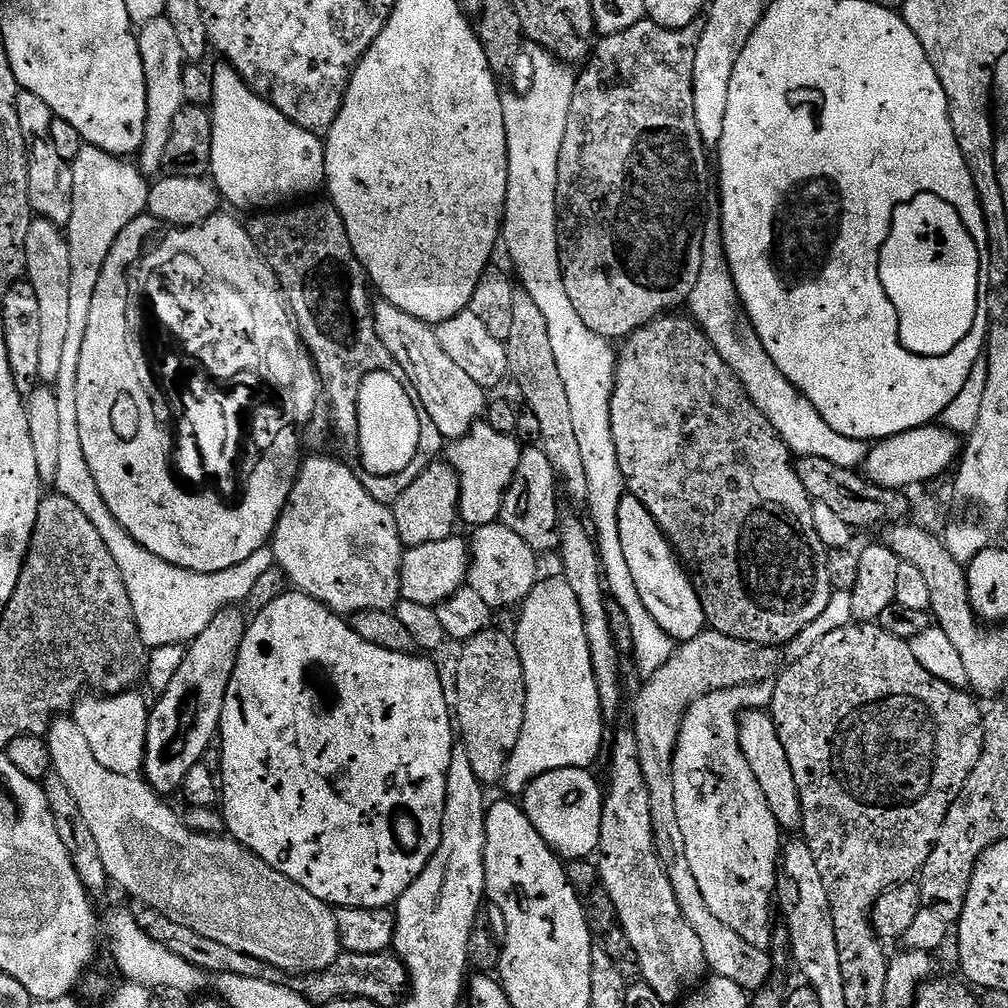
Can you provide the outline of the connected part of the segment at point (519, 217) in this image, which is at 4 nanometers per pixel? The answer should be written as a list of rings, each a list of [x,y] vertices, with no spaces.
[[[543,50],[533,51],[532,56],[532,85],[528,88],[525,96],[515,96],[514,93],[505,91],[500,97],[502,102],[502,114],[506,122],[506,146],[508,147],[508,189],[506,190],[506,206],[504,207],[504,227],[502,229],[503,247],[508,247],[508,256],[512,259],[512,264],[516,267],[514,271],[515,279],[518,281],[519,287],[526,293],[530,294],[530,298],[534,298],[534,306],[538,306],[538,310],[542,312],[546,318],[546,327],[550,334],[550,347],[554,350],[554,362],[558,366],[558,374],[562,378],[562,383],[566,385],[566,398],[570,402],[570,415],[574,422],[574,434],[578,438],[579,453],[582,454],[582,467],[586,470],[586,490],[588,491],[588,499],[586,501],[586,509],[588,508],[588,516],[592,519],[590,522],[591,531],[594,533],[596,541],[596,550],[600,556],[600,566],[602,569],[603,579],[606,581],[607,591],[610,593],[611,599],[616,600],[618,605],[626,612],[626,617],[630,618],[631,633],[633,635],[633,652],[632,656],[636,660],[636,668],[641,672],[641,677],[647,678],[652,673],[657,672],[669,658],[672,657],[674,651],[674,642],[663,630],[658,626],[658,622],[654,622],[654,618],[650,618],[650,614],[646,614],[646,606],[642,606],[642,598],[638,598],[638,590],[634,586],[634,578],[630,574],[630,569],[626,562],[626,557],[622,551],[622,534],[618,534],[618,506],[622,502],[622,498],[626,495],[624,487],[624,479],[622,478],[622,470],[618,466],[618,454],[614,450],[614,438],[610,430],[610,402],[612,401],[612,391],[614,390],[614,382],[616,381],[616,358],[617,349],[614,347],[613,341],[602,338],[598,334],[594,334],[594,330],[590,330],[590,326],[586,326],[586,322],[582,322],[582,318],[578,318],[578,313],[574,310],[574,305],[570,303],[570,298],[566,294],[566,286],[562,282],[562,270],[560,269],[560,251],[558,250],[558,230],[556,229],[556,191],[558,190],[558,154],[562,154],[562,138],[566,138],[566,118],[570,114],[570,102],[574,94],[574,86],[576,85],[577,73],[571,72],[569,65],[565,61],[557,60],[550,52]]]

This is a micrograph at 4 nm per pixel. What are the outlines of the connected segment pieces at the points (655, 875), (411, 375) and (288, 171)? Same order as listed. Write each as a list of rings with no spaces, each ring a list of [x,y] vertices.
[[[628,726],[617,730],[616,737],[612,740],[612,753],[608,756],[608,784],[606,780],[599,856],[600,883],[603,884],[610,902],[614,902],[614,910],[618,910],[620,925],[626,938],[630,938],[630,946],[634,946],[634,954],[638,954],[639,975],[643,983],[650,986],[650,990],[664,1006],[677,1005],[705,979],[708,963],[706,954],[702,954],[702,942],[699,941],[698,934],[690,930],[690,924],[678,910],[674,890],[656,854],[650,818],[650,796],[646,794],[646,780],[642,778],[642,766],[638,762],[638,742]]]
[[[383,298],[373,303],[372,317],[378,338],[382,338],[382,346],[386,346],[394,362],[402,366],[406,378],[412,383],[416,399],[420,401],[420,407],[426,410],[426,414],[430,414],[430,422],[434,422],[445,441],[451,442],[465,436],[472,429],[472,425],[485,415],[485,389],[480,388],[478,383],[442,350],[433,325],[398,310]]]
[[[220,62],[212,72],[210,115],[212,118],[210,180],[225,205],[233,204],[236,208],[245,208],[248,214],[257,210],[276,210],[301,198],[311,197],[308,196],[311,192],[316,192],[319,188],[321,191],[325,187],[324,140],[317,133],[302,130],[302,126],[290,122],[286,114],[282,114],[272,104],[267,104],[233,68],[224,62]]]

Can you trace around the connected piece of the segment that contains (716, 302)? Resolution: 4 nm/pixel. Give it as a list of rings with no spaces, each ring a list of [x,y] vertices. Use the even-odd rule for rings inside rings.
[[[716,214],[705,215],[702,271],[698,274],[698,283],[694,285],[686,305],[691,319],[704,331],[706,338],[710,338],[722,362],[726,362],[726,366],[744,388],[744,393],[768,419],[770,426],[778,430],[793,454],[797,457],[826,458],[826,462],[834,462],[834,466],[859,469],[868,456],[869,445],[862,440],[846,438],[846,434],[838,434],[838,430],[833,430],[826,423],[826,418],[822,418],[822,414],[814,410],[810,398],[803,396],[774,366],[756,335],[749,335],[749,340],[740,337],[740,328],[736,325],[737,304],[736,287],[728,272],[728,262],[724,258],[724,235],[720,233],[720,217]]]

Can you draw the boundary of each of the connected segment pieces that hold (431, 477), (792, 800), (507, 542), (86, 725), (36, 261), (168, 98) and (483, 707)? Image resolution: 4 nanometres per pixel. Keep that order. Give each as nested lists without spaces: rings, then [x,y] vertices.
[[[433,462],[429,468],[422,470],[406,490],[394,502],[392,508],[394,522],[398,526],[398,538],[404,543],[405,549],[414,546],[426,546],[426,542],[442,542],[457,531],[456,524],[460,520],[460,483],[456,477],[456,471],[446,462]]]
[[[749,710],[739,717],[739,721],[740,749],[746,758],[746,766],[754,770],[754,778],[758,778],[758,786],[762,786],[762,794],[766,794],[766,802],[774,818],[779,822],[781,829],[799,829],[798,786],[794,786],[794,770],[790,770],[790,758],[786,758],[786,749],[782,746],[782,738],[778,738],[778,730],[771,715],[764,710]]]
[[[502,523],[487,524],[475,529],[470,536],[470,559],[468,562],[467,587],[474,589],[493,610],[523,605],[524,599],[534,590],[540,568],[536,565],[538,554],[514,530]]]
[[[133,690],[121,692],[119,696],[88,694],[92,696],[85,695],[74,708],[76,725],[86,737],[94,758],[98,758],[98,762],[102,762],[102,766],[114,774],[136,776],[144,767],[150,704],[138,693]]]
[[[39,218],[33,219],[30,234],[26,234],[26,276],[38,297],[40,311],[40,364],[38,374],[45,385],[55,385],[58,373],[62,370],[62,353],[66,346],[68,327],[70,326],[70,246],[68,237],[57,224]]]
[[[165,15],[154,18],[154,22],[139,25],[138,39],[142,66],[146,74],[146,134],[138,153],[138,167],[145,177],[156,178],[161,175],[164,167],[166,142],[170,142],[172,137],[174,114],[178,114],[178,110],[182,110],[185,106],[182,74],[186,61],[174,26],[170,26],[168,17]]]
[[[488,627],[485,632],[479,632],[477,636],[472,636],[469,640],[463,641],[460,652],[460,661],[456,664],[456,696],[454,692],[454,724],[458,729],[458,736],[462,739],[462,747],[466,750],[466,758],[470,758],[470,767],[474,769],[474,778],[485,786],[491,784],[499,785],[506,774],[506,766],[510,762],[510,754],[514,754],[514,746],[518,746],[518,738],[522,734],[522,722],[526,718],[526,674],[522,670],[520,655],[516,649],[515,639],[504,632],[495,632],[495,627]]]

